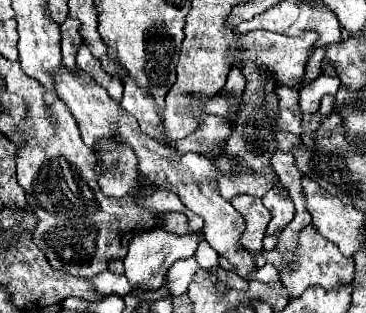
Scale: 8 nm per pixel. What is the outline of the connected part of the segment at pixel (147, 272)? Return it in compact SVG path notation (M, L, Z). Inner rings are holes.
M163 228L147 230L147 232L135 236L135 238L129 242L129 254L127 254L127 258L123 260L123 262L125 262L125 276L127 276L129 282L131 282L133 286L137 286L137 288L157 290L157 288L161 288L163 276L167 274L167 270L169 270L177 260L195 256L195 250L197 250L197 246L199 246L201 240L203 240L203 234L201 234L201 232L179 236L179 234L165 232Z

